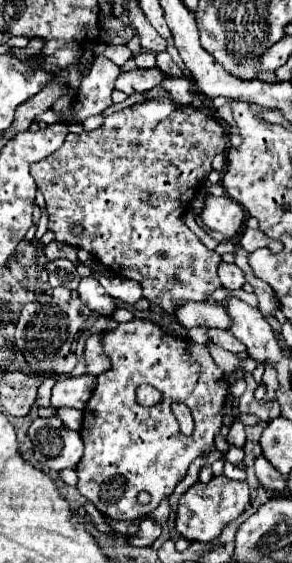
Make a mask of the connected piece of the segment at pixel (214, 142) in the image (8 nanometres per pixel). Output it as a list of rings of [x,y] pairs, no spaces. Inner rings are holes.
[[[161,96],[107,116],[107,130],[97,128],[93,132],[69,134],[55,154],[31,166],[31,176],[45,196],[49,230],[55,234],[55,240],[83,248],[121,278],[139,282],[143,296],[151,304],[157,304],[167,314],[175,314],[183,304],[205,302],[221,288],[217,278],[221,256],[215,250],[207,250],[185,226],[183,214],[189,210],[199,182],[209,176],[213,158],[227,152],[227,148],[229,138],[217,120],[193,106],[181,106],[169,96]],[[75,226],[81,226],[79,236],[73,234]]]

